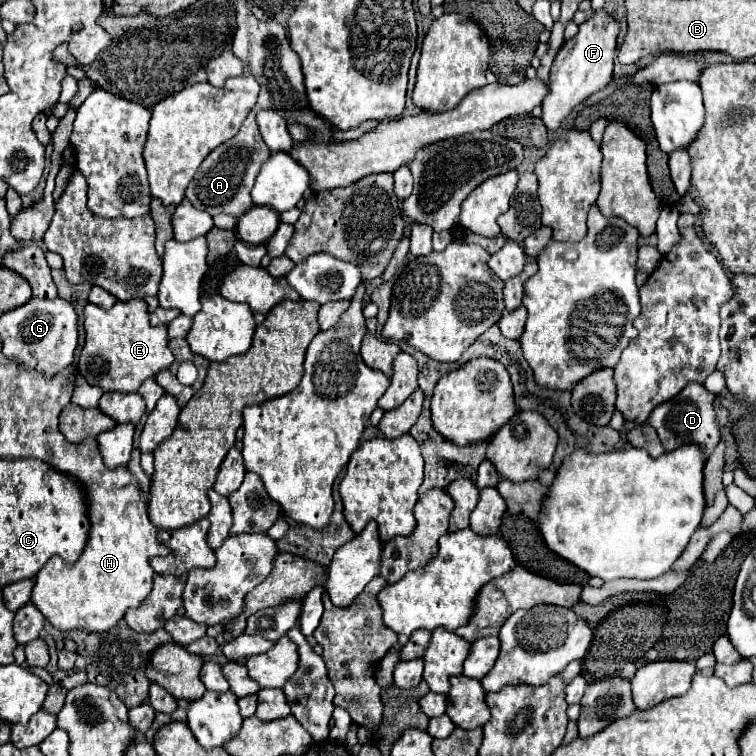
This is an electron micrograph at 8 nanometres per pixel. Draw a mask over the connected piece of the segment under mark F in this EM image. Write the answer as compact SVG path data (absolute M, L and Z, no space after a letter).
M600 10L600 12L594 12L592 16L588 16L588 20L584 24L580 24L580 32L574 38L564 42L564 46L556 54L552 70L550 70L550 80L548 80L550 92L546 94L546 98L542 102L540 118L548 130L558 130L562 126L562 120L580 102L584 102L588 96L604 90L610 84L618 30L620 30L618 22L610 14Z

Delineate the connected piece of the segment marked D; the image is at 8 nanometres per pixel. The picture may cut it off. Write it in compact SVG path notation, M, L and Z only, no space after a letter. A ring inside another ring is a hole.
M688 384L678 396L660 404L652 412L652 416L648 418L648 424L656 428L666 452L680 448L682 444L694 444L694 446L698 444L704 450L704 458L712 454L712 450L716 448L716 442L720 442L720 426L716 422L714 400L716 396L710 394L702 384Z

